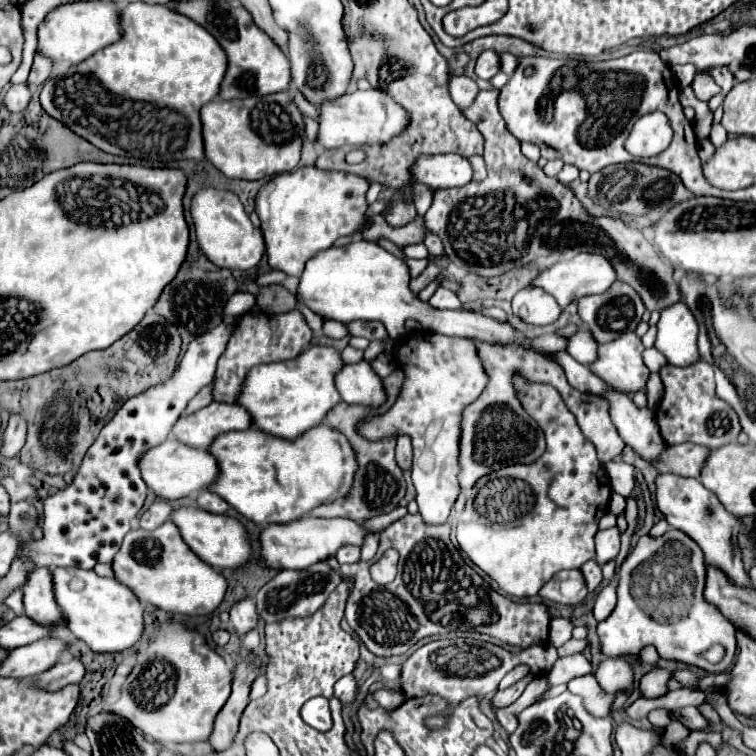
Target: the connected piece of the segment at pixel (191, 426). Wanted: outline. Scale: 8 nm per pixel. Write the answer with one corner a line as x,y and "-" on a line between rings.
211,402
193,414
181,414
181,418
171,428
171,434
175,440
191,448
207,450
215,436
231,430
247,430
249,426
251,416
243,406

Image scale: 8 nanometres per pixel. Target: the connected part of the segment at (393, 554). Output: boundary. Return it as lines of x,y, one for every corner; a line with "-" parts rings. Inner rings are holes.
389,548
381,558
379,562
371,564
370,574
372,579
380,586
385,586
395,578
397,574
397,550
395,548

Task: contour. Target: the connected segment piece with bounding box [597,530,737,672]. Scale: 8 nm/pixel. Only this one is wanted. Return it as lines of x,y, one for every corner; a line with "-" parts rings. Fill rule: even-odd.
669,530
661,538
641,536
621,566
619,600
607,620
599,622
597,634
603,654
611,658
639,656
645,646
655,646
663,660
683,662
707,672
725,672
735,658
735,628
727,624
723,614
703,598
705,586
705,556
701,548
679,530
-
675,602
691,602
689,612
675,620
-
665,618
665,620
655,620
-
713,644
725,648
725,656
719,664
707,664
699,658
703,650

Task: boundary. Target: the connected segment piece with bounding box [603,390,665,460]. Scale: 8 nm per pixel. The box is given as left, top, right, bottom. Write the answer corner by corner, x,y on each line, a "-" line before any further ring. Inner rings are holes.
617,390
605,392
603,398
609,400
611,420
623,442
629,444
643,460
655,460
665,448
655,414
649,408
637,408
627,394

